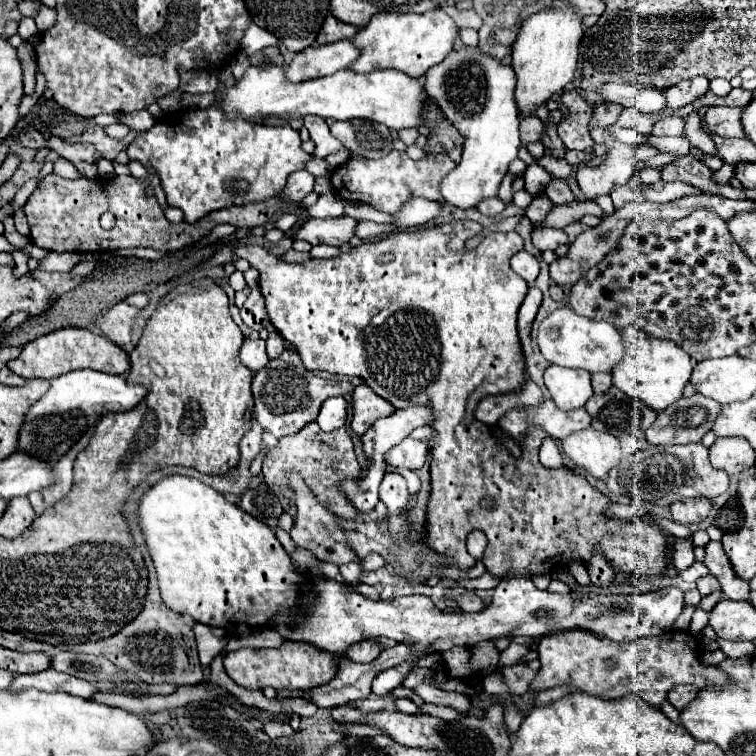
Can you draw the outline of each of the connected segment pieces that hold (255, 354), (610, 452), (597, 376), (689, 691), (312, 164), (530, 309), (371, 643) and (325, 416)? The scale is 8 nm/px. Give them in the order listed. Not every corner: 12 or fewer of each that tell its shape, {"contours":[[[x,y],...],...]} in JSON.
{"contours":[[[249,340],[241,346],[241,362],[253,372],[261,370],[269,356],[265,340]],[[593,428],[561,446],[577,468],[605,478],[623,460],[619,440]],[[595,372],[593,390],[605,392],[611,386],[609,372]],[[681,684],[669,692],[669,700],[677,710],[697,698],[693,684]],[[311,156],[305,169],[317,176],[329,176],[333,168],[325,159]],[[529,288],[519,308],[523,354],[531,354],[531,324],[541,306],[541,290]],[[375,638],[349,648],[347,658],[369,664],[379,656]],[[341,396],[327,398],[319,410],[321,430],[345,426],[347,402]]]}

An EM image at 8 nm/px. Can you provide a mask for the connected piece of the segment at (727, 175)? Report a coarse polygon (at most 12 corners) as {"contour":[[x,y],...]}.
{"contour":[[723,164],[711,174],[715,184],[727,184],[733,166]]}

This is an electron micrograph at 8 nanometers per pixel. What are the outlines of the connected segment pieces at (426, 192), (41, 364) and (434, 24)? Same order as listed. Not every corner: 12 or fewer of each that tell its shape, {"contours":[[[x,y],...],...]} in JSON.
{"contours":[[[447,154],[411,160],[349,158],[333,176],[347,202],[397,212],[411,198],[441,200],[457,164]],[[69,326],[21,348],[7,368],[27,380],[91,368],[129,370],[107,336]],[[441,8],[381,12],[353,36],[357,72],[419,78],[453,52]]]}

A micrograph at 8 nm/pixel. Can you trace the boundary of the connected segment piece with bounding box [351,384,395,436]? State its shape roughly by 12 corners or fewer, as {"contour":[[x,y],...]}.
{"contour":[[367,384],[353,392],[351,430],[365,434],[371,424],[393,414],[385,398]]}

